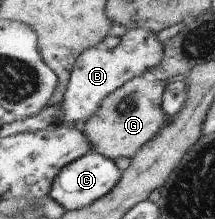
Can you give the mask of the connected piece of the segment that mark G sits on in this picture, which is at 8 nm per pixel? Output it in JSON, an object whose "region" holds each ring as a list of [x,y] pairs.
{"region":[[[143,75],[112,92],[100,108],[99,115],[80,126],[82,132],[88,134],[86,138],[94,151],[114,161],[133,158],[152,140],[156,140],[156,136],[164,132],[170,120],[169,115],[164,112],[164,91],[168,84],[168,81]]]}

